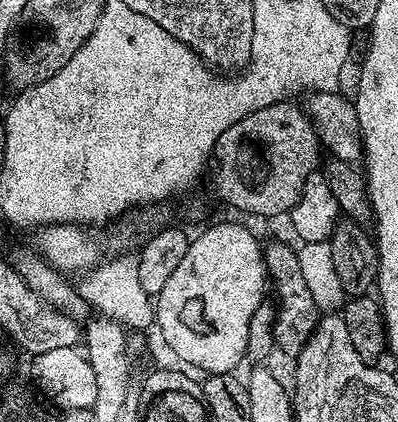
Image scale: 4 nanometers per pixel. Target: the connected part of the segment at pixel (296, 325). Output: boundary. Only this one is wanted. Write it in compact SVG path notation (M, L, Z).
M280 241L265 244L263 248L263 263L267 276L272 280L272 287L276 289L276 322L274 325L274 340L272 353L264 360L265 370L280 381L287 389L293 388L296 377L296 365L304 345L309 341L310 334L316 329L320 318L320 309L312 297L312 289L304 281L304 273L300 273L300 261L297 250Z

